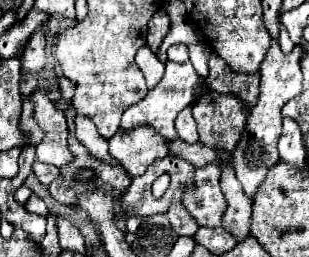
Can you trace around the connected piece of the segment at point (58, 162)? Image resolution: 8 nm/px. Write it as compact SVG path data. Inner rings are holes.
M40 90L32 94L32 104L34 118L46 134L44 140L36 146L36 160L58 168L68 164L68 160L72 160L72 154L68 152L68 126L64 114L56 110L56 106Z

